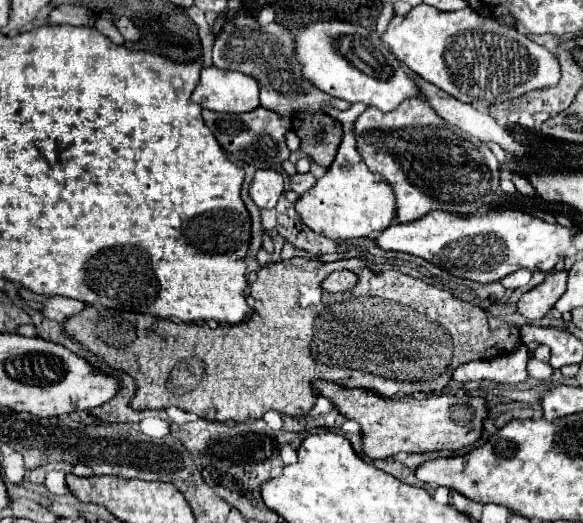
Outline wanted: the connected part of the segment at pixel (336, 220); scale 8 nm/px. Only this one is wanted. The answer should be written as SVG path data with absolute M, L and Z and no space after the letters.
M348 125L348 129L344 129L344 139L334 163L330 165L328 173L320 177L316 185L298 199L296 211L314 233L328 239L376 239L380 231L388 229L396 221L396 199L392 185L384 183L384 179L368 171L356 147L354 125Z

